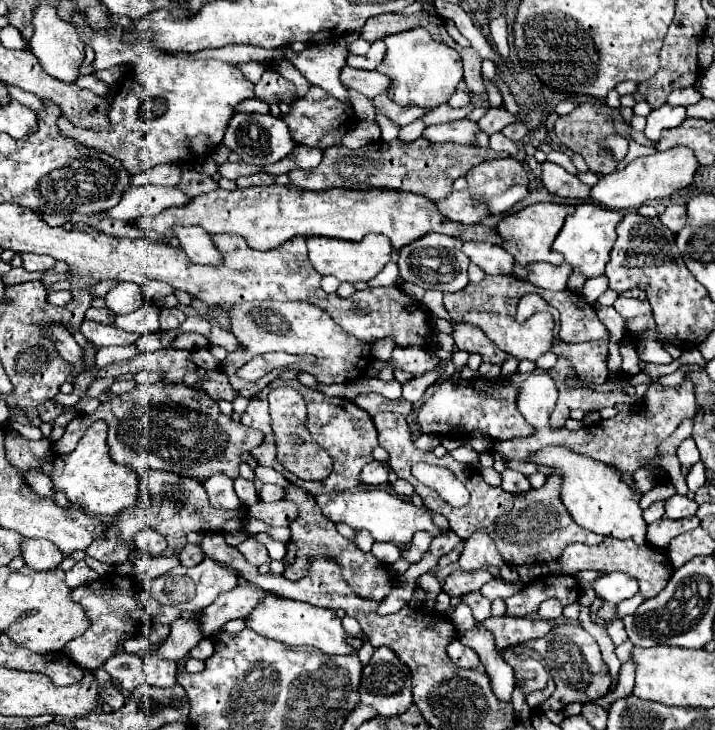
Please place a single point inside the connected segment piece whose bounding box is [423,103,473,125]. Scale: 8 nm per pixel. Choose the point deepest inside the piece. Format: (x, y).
(444, 114)

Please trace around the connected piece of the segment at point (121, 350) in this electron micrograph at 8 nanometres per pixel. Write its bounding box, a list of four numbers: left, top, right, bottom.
[95,345,139,367]

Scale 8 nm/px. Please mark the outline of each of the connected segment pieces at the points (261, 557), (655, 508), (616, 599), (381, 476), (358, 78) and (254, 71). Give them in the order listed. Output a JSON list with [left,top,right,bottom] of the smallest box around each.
[[237,537,271,567],[643,501,665,523],[593,573,639,603],[359,461,388,485],[341,67,393,99],[237,63,265,83]]

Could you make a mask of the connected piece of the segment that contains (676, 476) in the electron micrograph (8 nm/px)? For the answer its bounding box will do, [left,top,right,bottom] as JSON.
[657,419,693,495]

